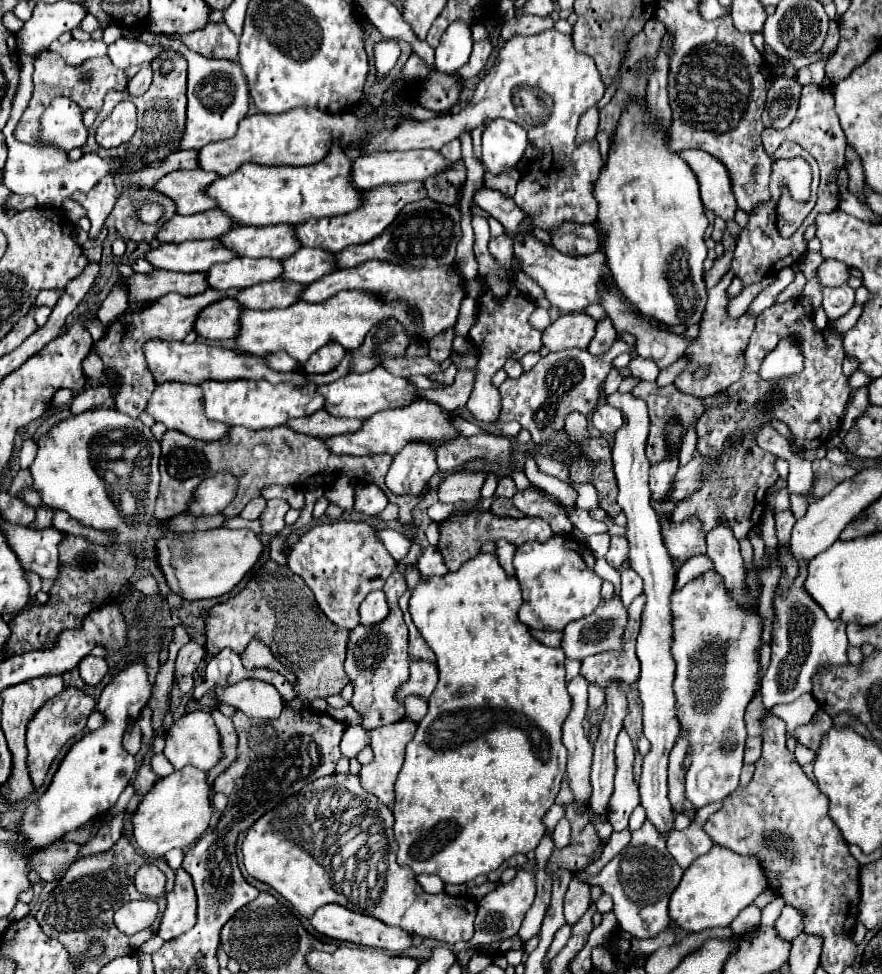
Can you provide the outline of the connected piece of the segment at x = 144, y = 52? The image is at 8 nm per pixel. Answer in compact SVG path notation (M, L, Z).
M120 38L108 46L108 56L110 56L112 64L120 70L134 66L134 64L146 64L146 60L154 60L162 52L164 52L164 48L150 48L142 42L128 40L128 38Z

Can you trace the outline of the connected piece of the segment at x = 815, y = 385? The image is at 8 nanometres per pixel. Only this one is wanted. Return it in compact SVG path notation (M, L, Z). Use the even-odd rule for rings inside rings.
M790 298L784 304L764 310L756 318L756 328L746 348L742 378L726 390L730 394L730 402L720 408L706 408L696 424L698 452L718 460L718 466L708 468L702 488L678 502L670 520L680 522L682 518L696 516L702 522L704 534L720 524L728 524L738 540L746 538L762 518L766 490L778 480L774 462L770 462L772 456L760 450L760 446L752 440L752 430L760 426L760 422L768 424L770 416L776 416L786 422L798 447L808 450L822 446L828 440L828 432L838 428L850 398L850 390L846 386L848 378L842 374L842 358L842 336L834 334L832 328L816 330L812 320L804 318L798 298ZM788 332L798 334L804 352L804 370L788 380L762 382L758 378L758 366L762 358Z

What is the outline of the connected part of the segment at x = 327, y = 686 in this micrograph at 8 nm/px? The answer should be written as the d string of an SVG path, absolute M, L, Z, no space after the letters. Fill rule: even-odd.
M272 560L266 562L252 576L248 586L240 594L228 598L222 604L216 604L206 614L206 638L208 638L206 650L208 650L208 654L218 654L222 648L232 648L234 652L242 654L244 648L248 646L248 644L244 644L244 640L248 642L250 638L260 638L272 650L272 654L298 676L298 684L294 690L298 692L298 696L302 700L316 700L316 698L328 698L332 694L340 694L340 690L350 682L344 672L348 634L350 634L350 630L340 630L340 626L336 626L334 622L328 622L328 618L324 618L324 612L316 606L312 590L308 588L308 584L304 584L304 580L298 574L294 574L290 568L278 566Z

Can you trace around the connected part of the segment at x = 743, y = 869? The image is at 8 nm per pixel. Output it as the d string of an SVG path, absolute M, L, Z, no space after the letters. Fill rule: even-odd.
M720 846L696 858L686 870L678 888L670 896L670 918L686 932L700 932L704 928L730 926L732 920L750 906L768 886L764 886L764 870L752 856L732 854Z

